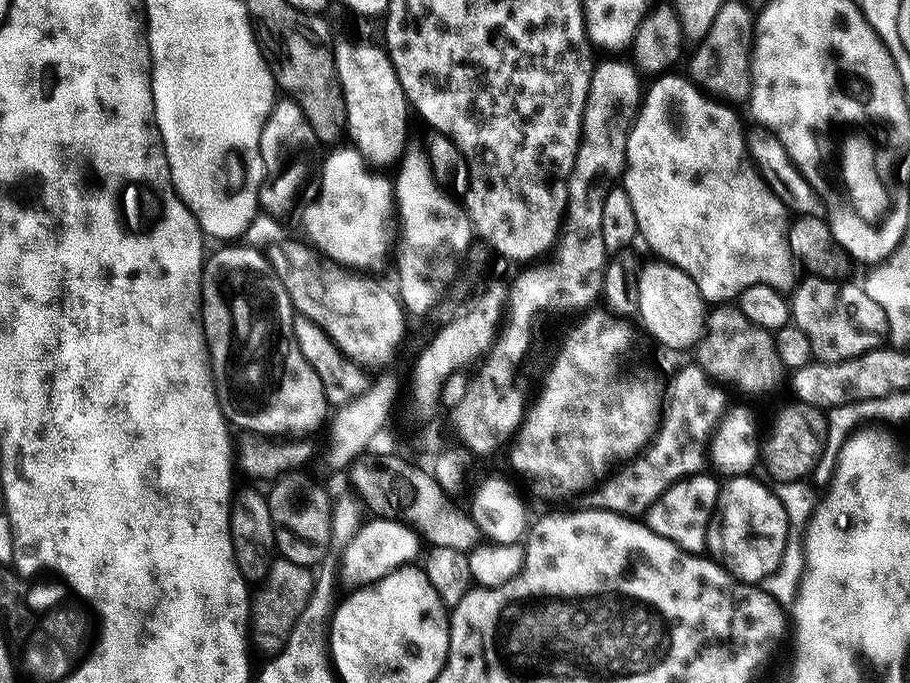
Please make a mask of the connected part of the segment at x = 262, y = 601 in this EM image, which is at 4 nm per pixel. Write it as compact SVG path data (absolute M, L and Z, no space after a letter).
M283 558L273 559L267 576L255 589L250 600L250 644L271 658L280 652L290 638L290 630L298 622L312 593L314 576L311 571Z

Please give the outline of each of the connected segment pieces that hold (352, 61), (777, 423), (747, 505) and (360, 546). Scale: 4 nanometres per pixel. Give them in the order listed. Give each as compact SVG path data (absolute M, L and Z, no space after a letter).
M337 39L334 44L336 73L342 86L348 127L346 136L369 165L395 165L404 155L408 140L410 105L387 51L372 44Z
M791 402L772 420L772 429L762 440L762 468L776 482L800 482L816 468L820 455L826 452L826 416L811 404Z
M752 474L733 476L723 481L720 497L716 499L718 511L708 528L707 551L735 580L759 585L764 582L760 580L774 575L784 560L790 517L784 501L776 497L775 491L754 477Z
M375 517L367 519L360 525L354 538L338 556L338 580L345 589L355 590L363 588L390 574L395 568L411 565L421 546L420 538L407 523L396 521L391 517Z

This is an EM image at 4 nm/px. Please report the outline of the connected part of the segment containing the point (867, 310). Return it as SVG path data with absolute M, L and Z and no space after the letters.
M811 274L805 277L790 293L791 323L797 324L806 338L810 338L810 350L817 361L842 362L885 347L889 339L886 314L882 314L882 306L866 294L863 286Z

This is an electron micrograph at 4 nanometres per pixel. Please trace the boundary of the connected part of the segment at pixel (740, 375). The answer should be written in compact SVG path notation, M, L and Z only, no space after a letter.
M716 306L707 313L704 334L695 345L695 352L695 363L711 380L729 389L737 388L748 396L764 396L786 380L786 370L782 358L778 358L773 333L762 330L762 326L754 326L754 322L735 306Z

